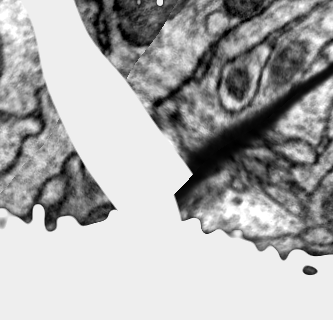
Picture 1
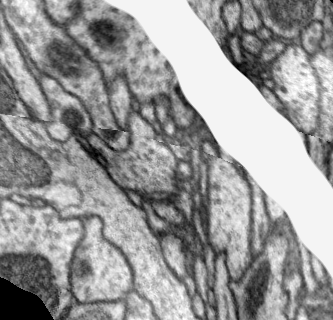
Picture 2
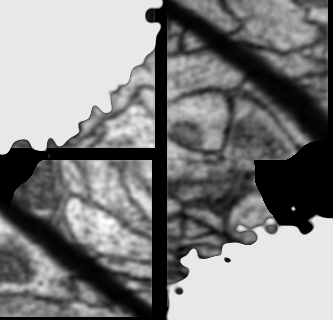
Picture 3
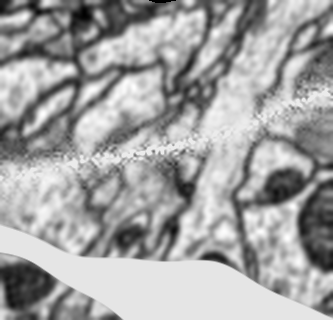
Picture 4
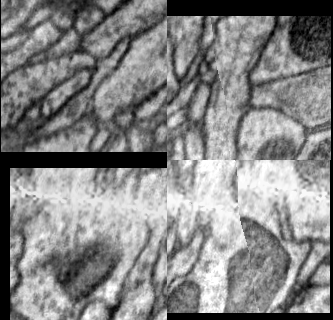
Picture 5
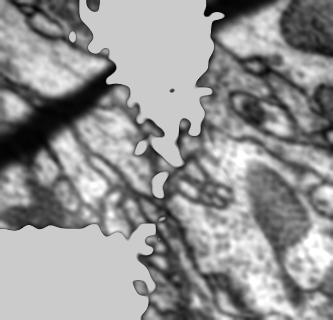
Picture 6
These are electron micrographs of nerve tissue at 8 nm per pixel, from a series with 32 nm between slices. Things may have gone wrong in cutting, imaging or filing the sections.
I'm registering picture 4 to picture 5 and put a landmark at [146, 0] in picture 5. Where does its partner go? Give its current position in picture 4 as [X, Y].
[140, 41]

